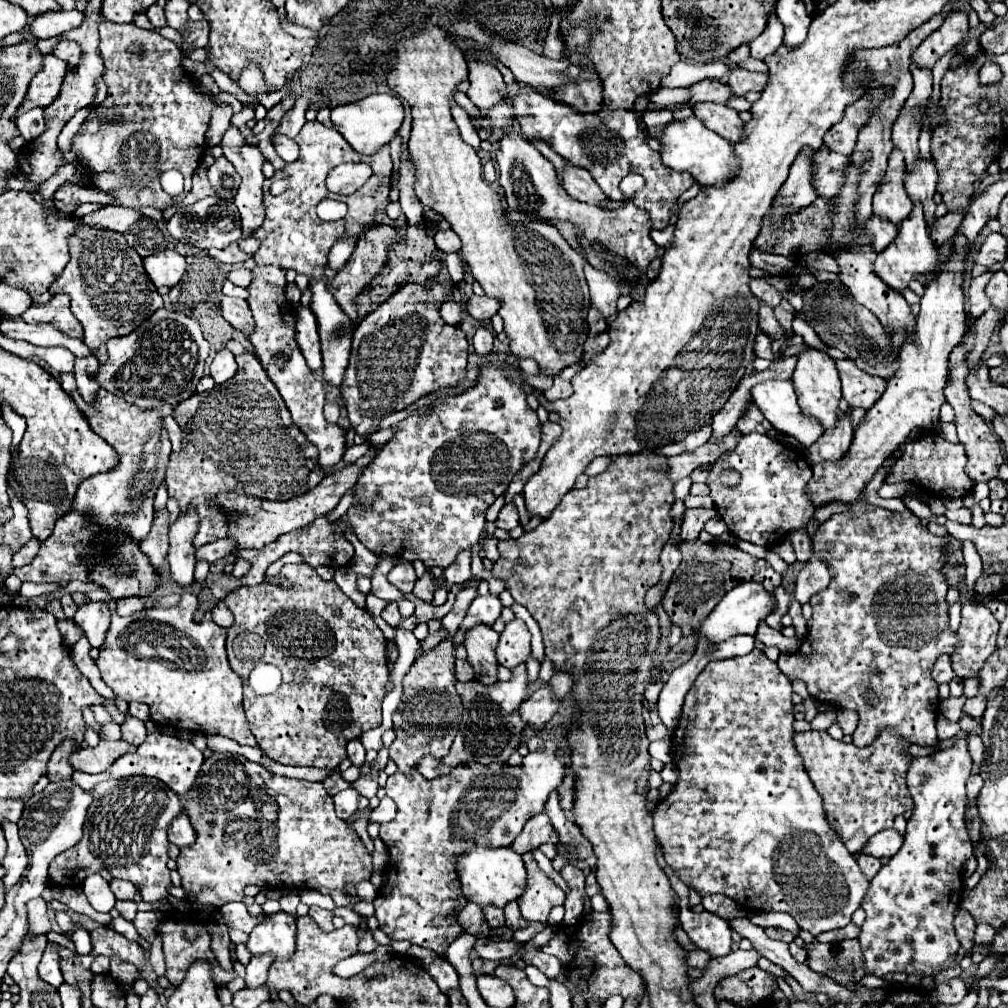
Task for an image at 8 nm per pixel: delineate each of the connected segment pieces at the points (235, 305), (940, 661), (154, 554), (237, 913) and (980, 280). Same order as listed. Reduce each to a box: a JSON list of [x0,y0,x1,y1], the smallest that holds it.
[[222,297,254,333],[932,655,954,683],[140,509,170,575],[220,903,268,933],[968,273,992,319]]

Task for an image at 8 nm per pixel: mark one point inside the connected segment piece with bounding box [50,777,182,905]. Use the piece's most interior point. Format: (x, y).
(125, 832)

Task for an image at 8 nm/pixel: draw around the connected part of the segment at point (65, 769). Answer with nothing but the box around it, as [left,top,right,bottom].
[48,739,78,781]

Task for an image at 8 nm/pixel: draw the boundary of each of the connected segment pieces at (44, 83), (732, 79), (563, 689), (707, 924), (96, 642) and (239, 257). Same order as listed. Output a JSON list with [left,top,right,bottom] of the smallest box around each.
[[14,55,68,119],[728,67,768,97],[548,672,574,699],[680,903,732,957],[74,601,110,647],[207,242,252,264]]

